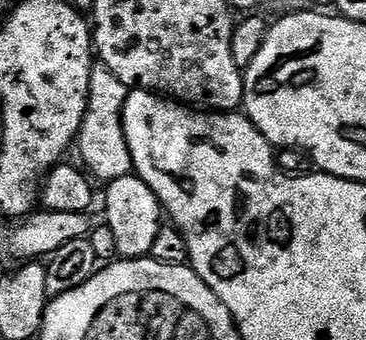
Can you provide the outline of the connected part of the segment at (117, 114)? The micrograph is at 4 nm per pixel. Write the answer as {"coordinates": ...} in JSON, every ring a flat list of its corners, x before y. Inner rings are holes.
{"coordinates":[[96,63,92,68,89,80,89,102,85,122,79,131,77,152,79,148,79,156,83,159,84,164,82,167,96,181,99,179,103,180,102,182,110,182,122,176,132,175,133,165,129,142,125,138,125,126,123,125,123,111,128,91,129,89,121,82,121,78,113,74,113,70,109,70,101,63]]}

